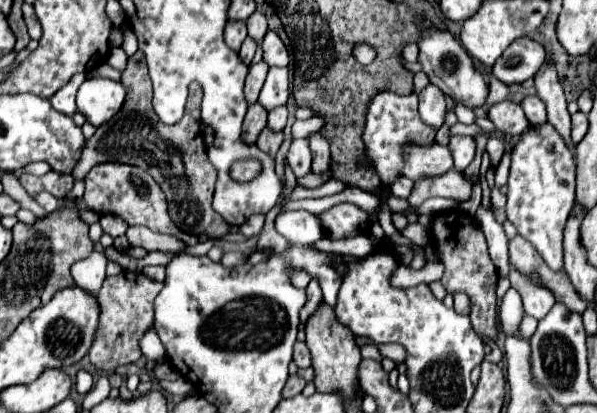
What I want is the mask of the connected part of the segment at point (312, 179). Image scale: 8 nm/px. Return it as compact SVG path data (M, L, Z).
M328 171L328 173L324 173L324 175L314 175L314 173L308 173L308 175L304 175L304 177L296 179L296 181L298 181L298 185L302 185L302 187L318 187L318 185L326 183L330 177L332 177L332 173L330 173L330 171Z

